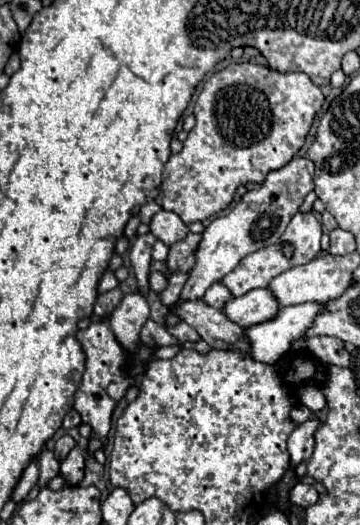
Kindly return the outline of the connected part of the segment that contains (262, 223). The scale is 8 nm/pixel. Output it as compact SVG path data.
M293 157L285 167L271 171L261 189L247 191L227 215L213 219L195 249L195 267L189 271L179 301L201 299L205 291L231 273L245 255L279 243L291 217L299 211L305 195L313 189L313 169L315 165L307 157Z

